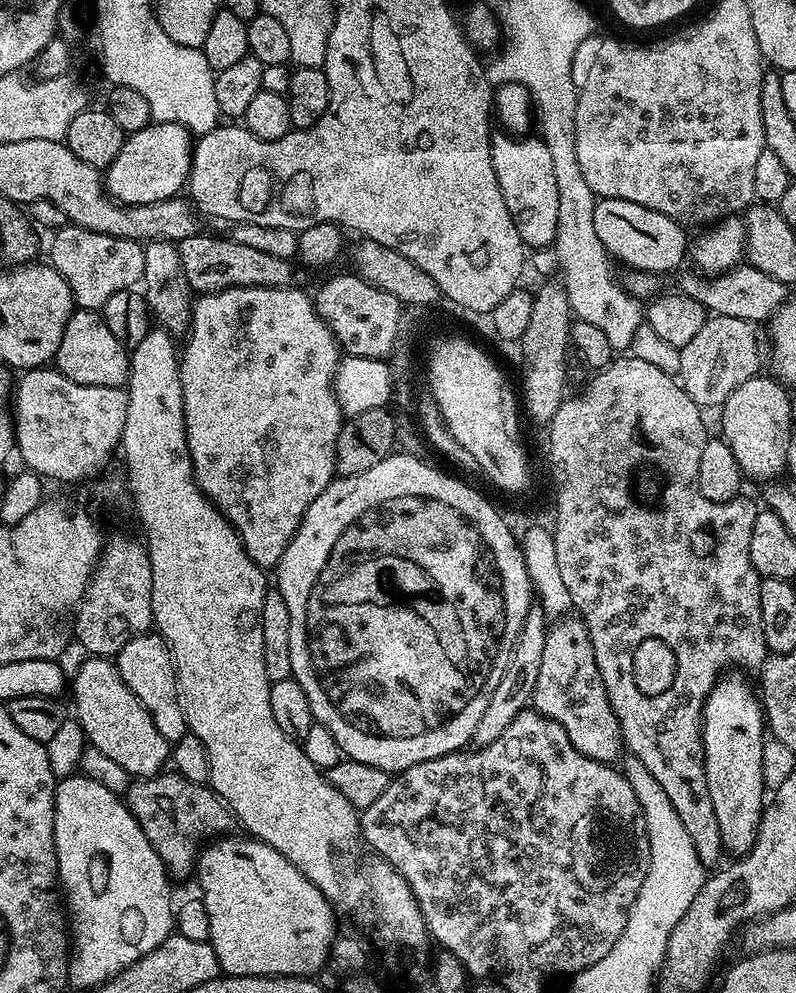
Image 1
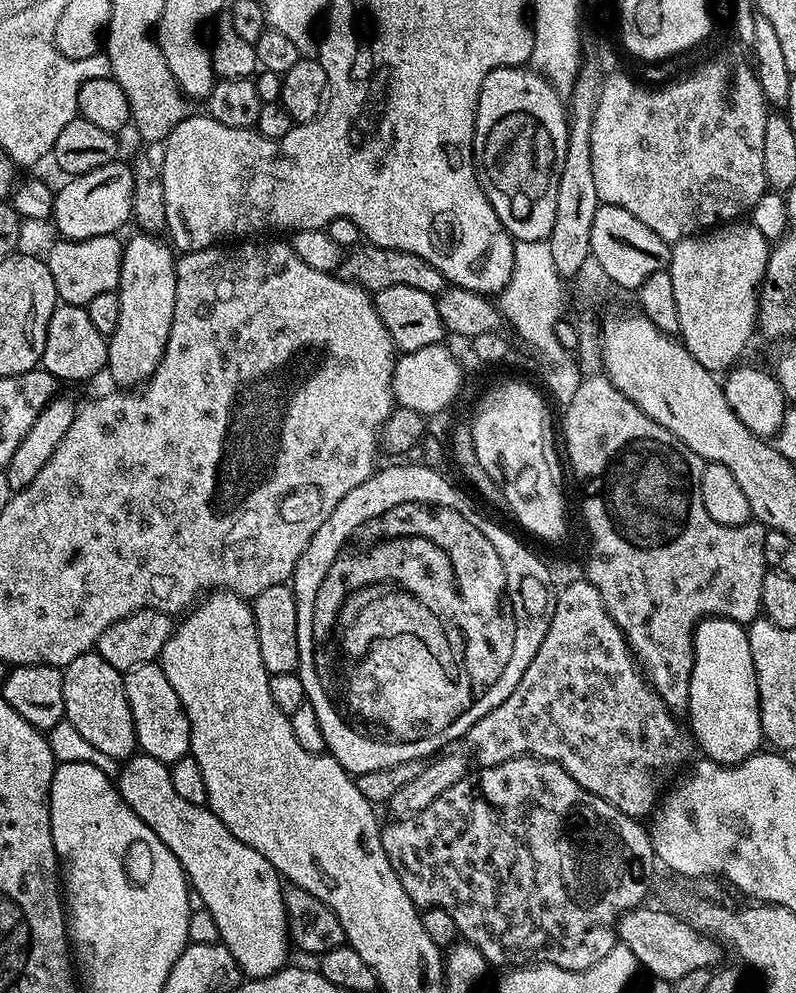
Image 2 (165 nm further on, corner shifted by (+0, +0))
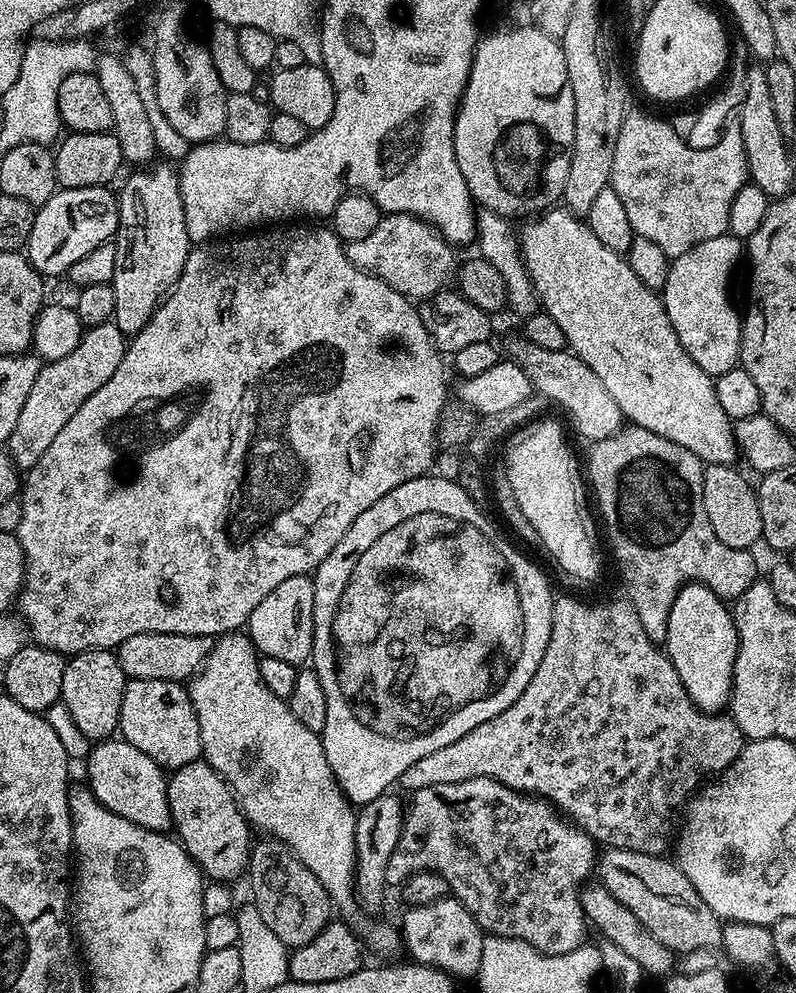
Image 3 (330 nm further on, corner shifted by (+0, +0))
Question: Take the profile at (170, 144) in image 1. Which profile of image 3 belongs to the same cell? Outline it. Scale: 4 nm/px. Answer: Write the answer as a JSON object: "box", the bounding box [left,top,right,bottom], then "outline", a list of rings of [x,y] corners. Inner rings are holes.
{"box":[26,187,120,278],"outline":[[[107,187],[60,188],[35,209],[34,226],[26,245],[28,261],[45,278],[63,277],[80,258],[111,241],[120,227],[120,205]]]}

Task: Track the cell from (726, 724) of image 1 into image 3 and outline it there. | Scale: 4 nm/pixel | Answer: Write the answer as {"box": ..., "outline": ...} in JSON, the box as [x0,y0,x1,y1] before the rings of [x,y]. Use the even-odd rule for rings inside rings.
{"box":[666,584,738,714],"outline":[[[686,584],[680,589],[680,593],[674,598],[674,606],[670,606],[666,651],[674,670],[678,670],[678,678],[682,678],[682,686],[686,686],[689,698],[700,711],[720,714],[729,707],[734,662],[738,658],[738,630],[732,621],[729,605],[718,594],[714,594],[714,590],[710,590],[705,584]]]}

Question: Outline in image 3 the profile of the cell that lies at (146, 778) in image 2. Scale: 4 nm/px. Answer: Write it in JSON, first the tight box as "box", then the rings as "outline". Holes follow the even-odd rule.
{"box":[86,738,172,833],"outline":[[[109,738],[93,743],[86,757],[86,787],[104,808],[152,832],[167,833],[172,828],[165,769],[159,768],[138,746],[130,746],[123,738]]]}

